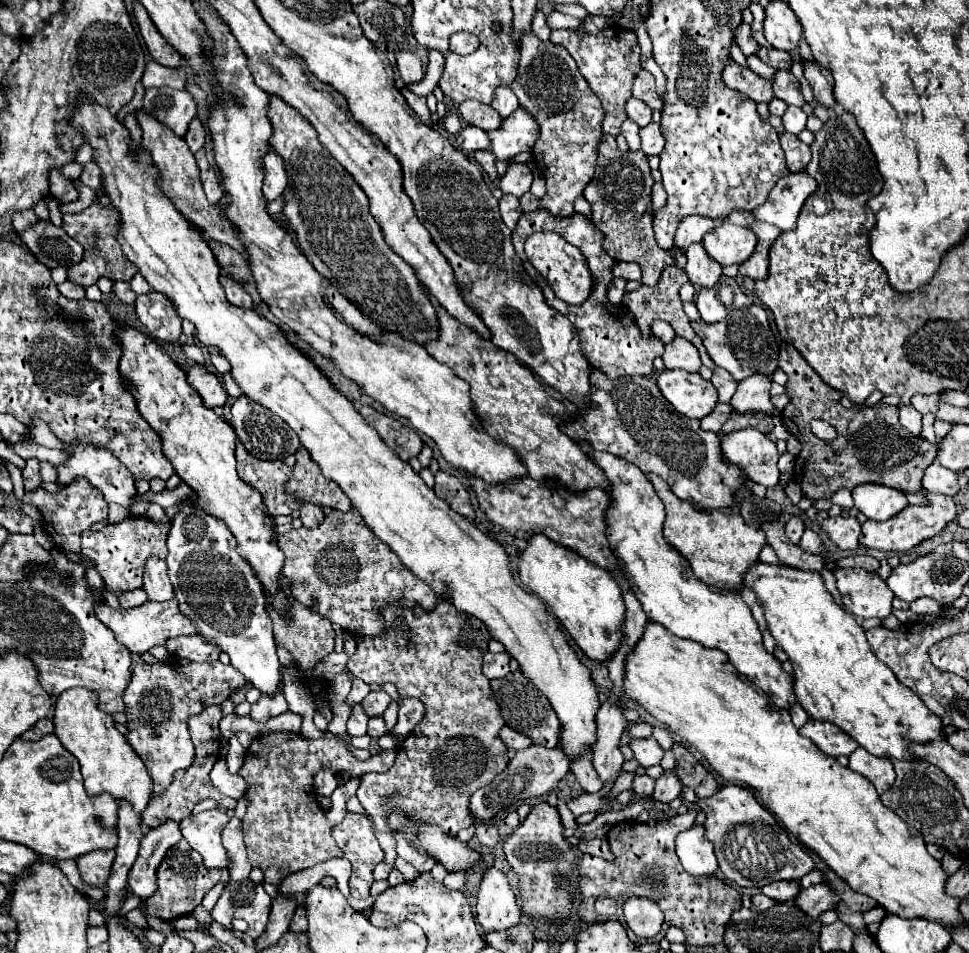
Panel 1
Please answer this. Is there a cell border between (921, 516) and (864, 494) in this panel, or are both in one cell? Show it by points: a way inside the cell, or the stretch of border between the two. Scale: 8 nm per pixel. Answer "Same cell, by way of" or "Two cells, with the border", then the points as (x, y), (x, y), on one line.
Two cells, with the border (867, 519), (880, 522), (888, 521), (891, 517), (898, 515), (901, 511), (903, 511), (903, 509), (906, 509), (910, 505)

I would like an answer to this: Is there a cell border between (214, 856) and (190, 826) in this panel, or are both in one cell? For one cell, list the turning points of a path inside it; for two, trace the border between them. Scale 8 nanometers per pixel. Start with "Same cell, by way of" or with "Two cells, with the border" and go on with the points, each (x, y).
Same cell, by way of (202, 841)

